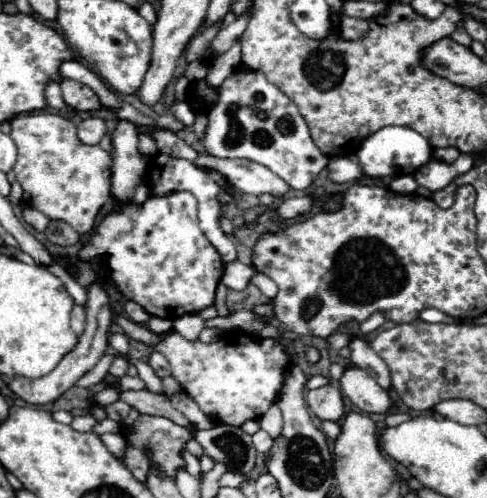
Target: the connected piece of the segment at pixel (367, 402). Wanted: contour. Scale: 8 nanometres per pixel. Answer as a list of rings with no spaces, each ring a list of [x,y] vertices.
[[[347,368],[339,380],[341,392],[363,412],[387,412],[391,408],[389,392],[383,392],[379,384],[361,368]]]

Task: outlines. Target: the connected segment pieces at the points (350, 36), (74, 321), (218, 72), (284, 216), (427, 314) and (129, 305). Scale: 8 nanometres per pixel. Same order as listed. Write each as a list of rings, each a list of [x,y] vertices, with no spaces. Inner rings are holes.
[[[341,16],[341,36],[347,40],[357,40],[367,32],[369,24],[365,20],[357,20],[357,18],[349,18],[349,16]]]
[[[73,306],[71,310],[71,328],[75,334],[81,334],[85,328],[85,308],[83,306]]]
[[[235,40],[235,44],[221,56],[217,56],[209,68],[209,74],[205,76],[205,82],[209,88],[219,88],[223,84],[223,80],[235,72],[235,68],[241,66],[241,44],[239,40]]]
[[[303,196],[303,198],[287,198],[279,204],[279,208],[275,210],[279,220],[291,220],[297,216],[303,216],[311,210],[311,198]]]
[[[425,308],[421,314],[419,314],[419,320],[423,320],[423,322],[431,322],[431,324],[435,324],[435,322],[451,322],[451,316],[447,316],[447,314],[443,314],[443,312],[439,312],[439,310],[435,310],[435,308]]]
[[[131,300],[125,302],[125,312],[127,312],[127,316],[129,316],[133,322],[137,322],[137,324],[145,324],[145,322],[149,322],[149,318],[151,318],[151,316],[147,316],[147,312],[143,312],[143,308],[139,308],[139,304],[135,304],[135,302],[131,302]]]

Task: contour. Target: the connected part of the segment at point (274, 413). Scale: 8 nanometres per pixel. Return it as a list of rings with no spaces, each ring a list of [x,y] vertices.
[[[273,404],[261,418],[259,418],[259,424],[263,430],[267,430],[273,438],[279,436],[281,432],[281,426],[283,426],[283,416],[281,416],[281,410],[277,404]]]

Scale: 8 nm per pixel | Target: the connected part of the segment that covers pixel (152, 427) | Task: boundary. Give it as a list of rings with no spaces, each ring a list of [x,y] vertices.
[[[141,414],[129,434],[125,436],[125,456],[123,456],[123,464],[125,468],[139,480],[139,482],[145,482],[147,480],[147,474],[149,470],[155,466],[159,476],[167,476],[167,478],[175,478],[175,472],[179,468],[185,468],[185,458],[181,456],[183,450],[185,450],[185,444],[189,440],[193,440],[193,424],[187,428],[187,426],[179,426],[175,422],[171,422],[169,418],[163,418],[163,416],[147,416],[147,414]]]

